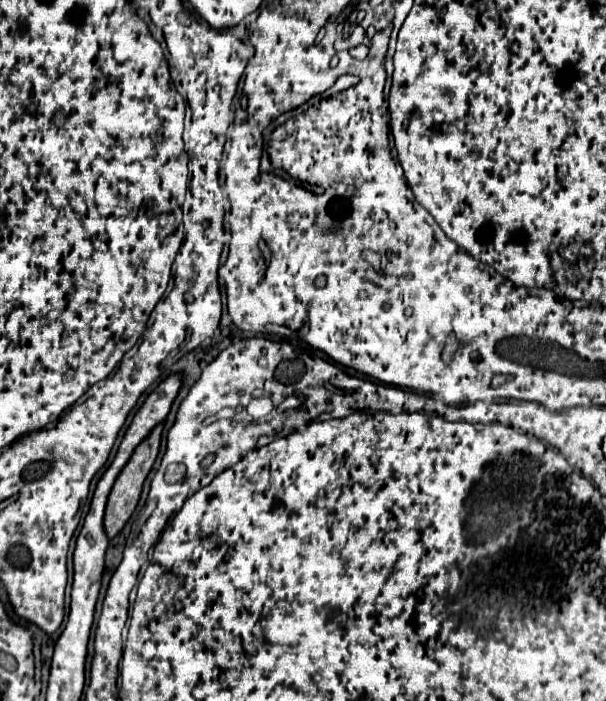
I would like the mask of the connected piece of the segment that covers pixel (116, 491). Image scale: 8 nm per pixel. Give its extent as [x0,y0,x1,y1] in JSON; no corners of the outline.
[105,427,161,539]

